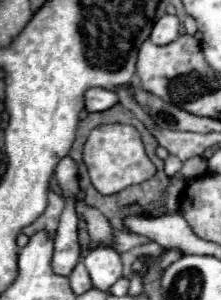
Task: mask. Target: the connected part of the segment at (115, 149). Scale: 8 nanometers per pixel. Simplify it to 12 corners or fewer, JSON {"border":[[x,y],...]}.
{"border":[[96,126],[84,146],[92,186],[116,194],[154,176],[134,126]]}

